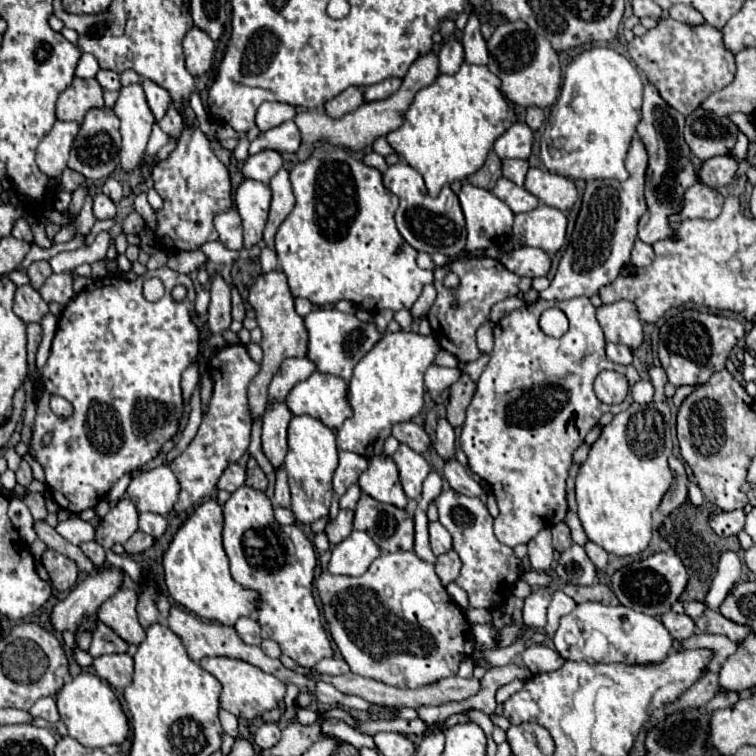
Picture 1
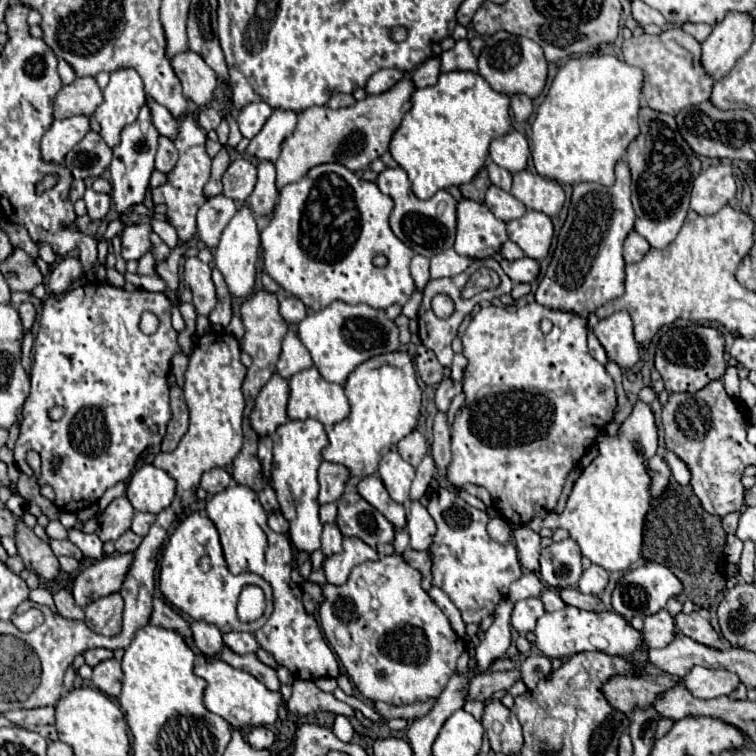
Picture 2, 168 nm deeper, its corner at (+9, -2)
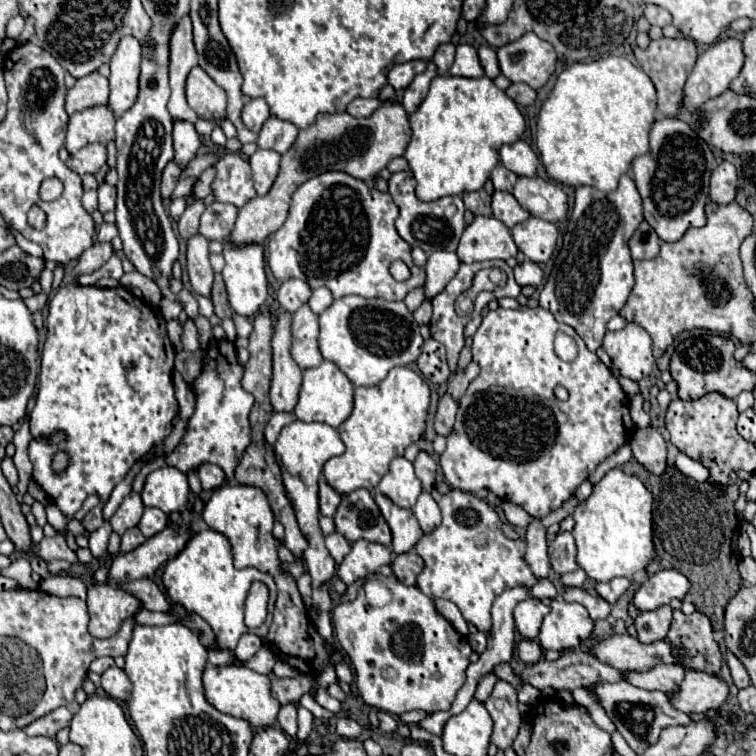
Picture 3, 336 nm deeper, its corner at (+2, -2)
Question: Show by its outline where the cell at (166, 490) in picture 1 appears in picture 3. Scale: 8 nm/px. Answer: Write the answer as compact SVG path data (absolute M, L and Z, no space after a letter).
M170 466L150 472L142 488L142 502L146 506L160 508L166 514L174 510L182 510L188 502L188 496L190 496L190 488L186 476Z

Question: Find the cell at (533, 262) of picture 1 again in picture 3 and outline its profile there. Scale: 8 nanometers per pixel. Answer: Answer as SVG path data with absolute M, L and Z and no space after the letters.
M526 260L526 262L522 262L514 268L514 276L516 276L516 282L520 286L540 286L542 278L544 278L544 272L540 270L538 264Z

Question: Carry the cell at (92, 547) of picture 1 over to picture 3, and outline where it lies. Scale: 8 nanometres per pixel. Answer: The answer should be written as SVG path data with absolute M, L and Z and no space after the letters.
M56 534L56 536L52 536L52 538L44 536L42 542L40 542L40 550L38 550L38 554L40 554L46 562L56 560L56 558L60 558L60 560L68 560L68 562L72 562L72 564L78 562L76 552L74 552L72 548L68 548L64 536L60 536L60 534Z

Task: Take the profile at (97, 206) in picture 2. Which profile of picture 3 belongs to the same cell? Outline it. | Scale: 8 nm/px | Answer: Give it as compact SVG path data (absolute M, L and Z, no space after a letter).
M100 184L98 186L98 210L100 214L106 214L110 210L114 210L114 204L116 204L116 188L114 186L108 186L108 184Z

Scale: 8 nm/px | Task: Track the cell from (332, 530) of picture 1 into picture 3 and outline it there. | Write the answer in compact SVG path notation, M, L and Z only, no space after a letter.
M332 532L326 536L326 548L336 560L336 564L340 564L340 560L350 552L350 542L340 532Z

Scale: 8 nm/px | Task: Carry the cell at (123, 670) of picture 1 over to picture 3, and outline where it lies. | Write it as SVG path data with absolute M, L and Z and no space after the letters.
M112 666L108 668L104 674L102 674L102 688L106 690L106 694L114 700L128 700L130 698L130 690L132 690L132 684L126 676L126 672L118 666Z

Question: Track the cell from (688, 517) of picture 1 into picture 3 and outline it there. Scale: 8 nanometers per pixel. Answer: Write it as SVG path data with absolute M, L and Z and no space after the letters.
M636 462L624 464L624 472L638 476L654 494L652 520L656 556L648 566L648 574L652 576L658 570L672 568L688 576L692 584L688 600L696 606L698 612L704 612L710 618L714 630L720 630L724 624L724 608L742 586L742 578L738 574L740 522L734 510L734 502L738 500L738 486L730 482L724 496L720 496L710 484L700 484L692 478L686 478L672 464L664 476L652 476Z

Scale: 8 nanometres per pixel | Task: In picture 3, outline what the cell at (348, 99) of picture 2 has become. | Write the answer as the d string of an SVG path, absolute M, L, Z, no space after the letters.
M356 98L348 104L346 112L356 116L356 118L364 118L364 116L370 116L382 102L378 98Z

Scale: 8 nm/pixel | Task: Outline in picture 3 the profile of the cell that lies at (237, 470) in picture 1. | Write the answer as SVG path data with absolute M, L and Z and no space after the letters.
M202 464L202 466L198 468L198 478L200 478L204 490L220 488L220 486L226 482L226 476L224 476L222 468L218 468L218 466L214 466L214 464Z

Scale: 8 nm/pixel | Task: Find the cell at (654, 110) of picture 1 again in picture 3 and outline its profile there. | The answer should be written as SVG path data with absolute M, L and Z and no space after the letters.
M660 118L650 130L650 154L632 162L634 180L644 202L644 220L664 242L676 242L690 226L704 226L704 204L708 202L708 180L716 168L710 146L682 122L682 118Z

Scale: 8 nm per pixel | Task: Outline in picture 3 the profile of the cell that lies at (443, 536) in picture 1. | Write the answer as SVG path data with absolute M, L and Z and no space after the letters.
M422 492L416 506L414 506L414 516L420 522L420 528L424 534L430 534L434 528L440 526L440 508L434 502L434 498L428 492Z

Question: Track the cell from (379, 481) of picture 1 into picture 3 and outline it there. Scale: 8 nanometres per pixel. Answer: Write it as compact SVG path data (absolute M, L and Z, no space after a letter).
M376 492L374 500L378 504L378 508L382 510L384 520L388 522L390 530L392 530L392 550L396 554L404 554L408 552L422 536L424 532L418 526L416 516L412 514L412 510L402 510L400 506L396 506L388 496Z

